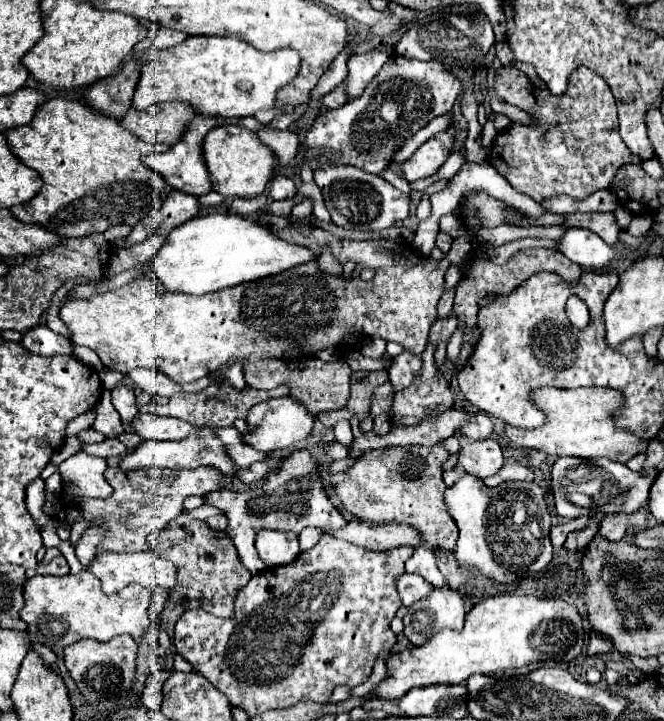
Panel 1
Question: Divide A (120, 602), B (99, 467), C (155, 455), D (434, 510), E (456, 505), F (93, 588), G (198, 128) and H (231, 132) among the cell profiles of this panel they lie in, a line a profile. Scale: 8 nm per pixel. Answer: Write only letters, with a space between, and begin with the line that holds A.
A F
B
C
D
E
G
H

